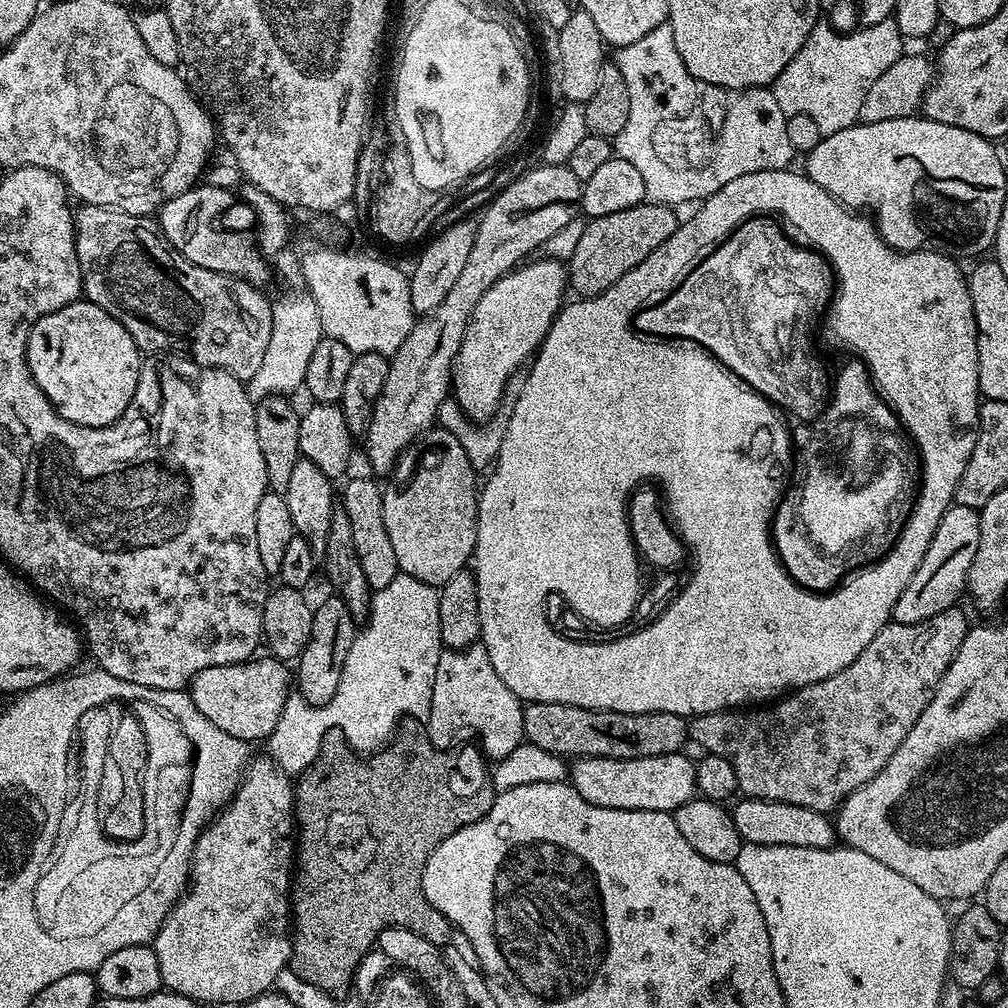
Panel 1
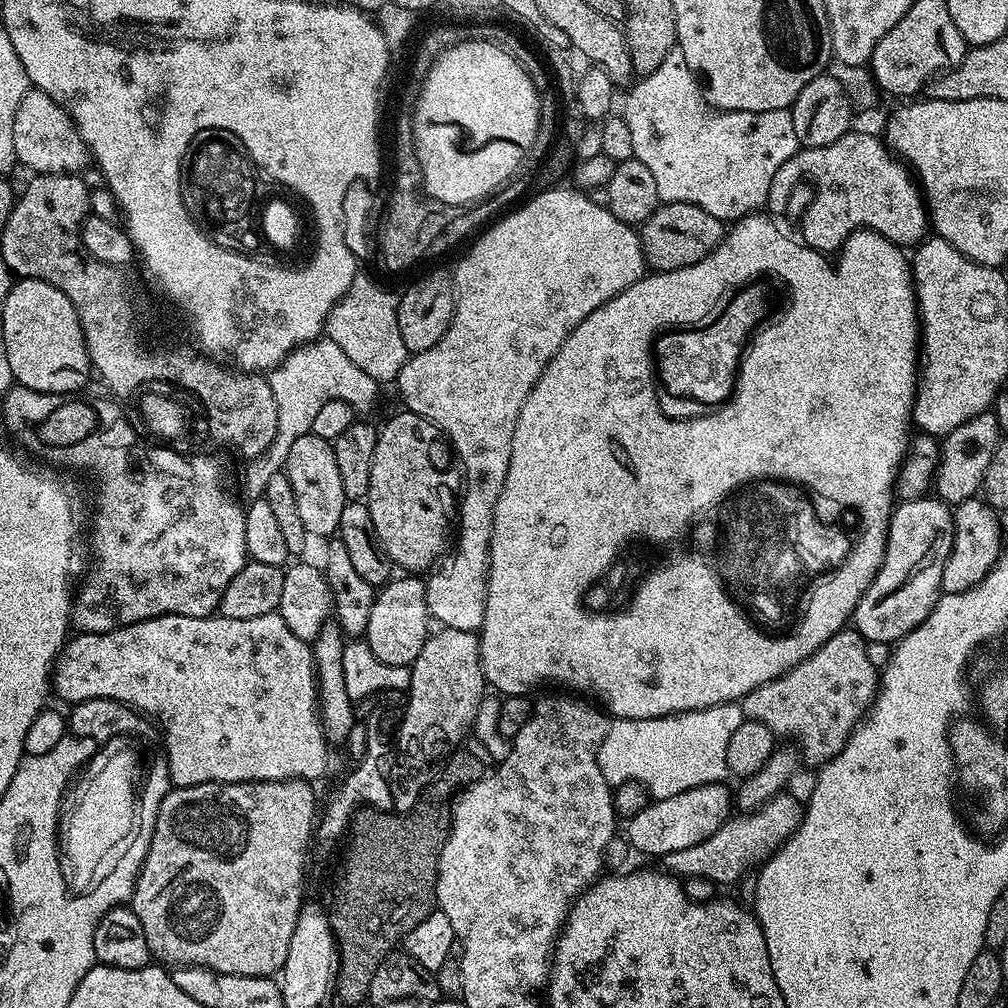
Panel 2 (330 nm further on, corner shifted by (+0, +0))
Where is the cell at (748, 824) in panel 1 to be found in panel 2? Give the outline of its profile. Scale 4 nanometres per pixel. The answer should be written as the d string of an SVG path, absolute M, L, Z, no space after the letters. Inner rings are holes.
M723 783L694 786L682 790L682 794L648 802L628 820L629 846L644 856L663 858L674 850L687 850L689 846L698 846L698 842L706 842L734 812L733 793L724 787Z

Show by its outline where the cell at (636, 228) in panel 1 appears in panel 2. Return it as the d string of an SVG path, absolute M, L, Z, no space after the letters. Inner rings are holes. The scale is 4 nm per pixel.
M663 203L640 228L645 263L656 272L669 272L693 265L720 244L725 231L725 223L701 207L692 203Z

